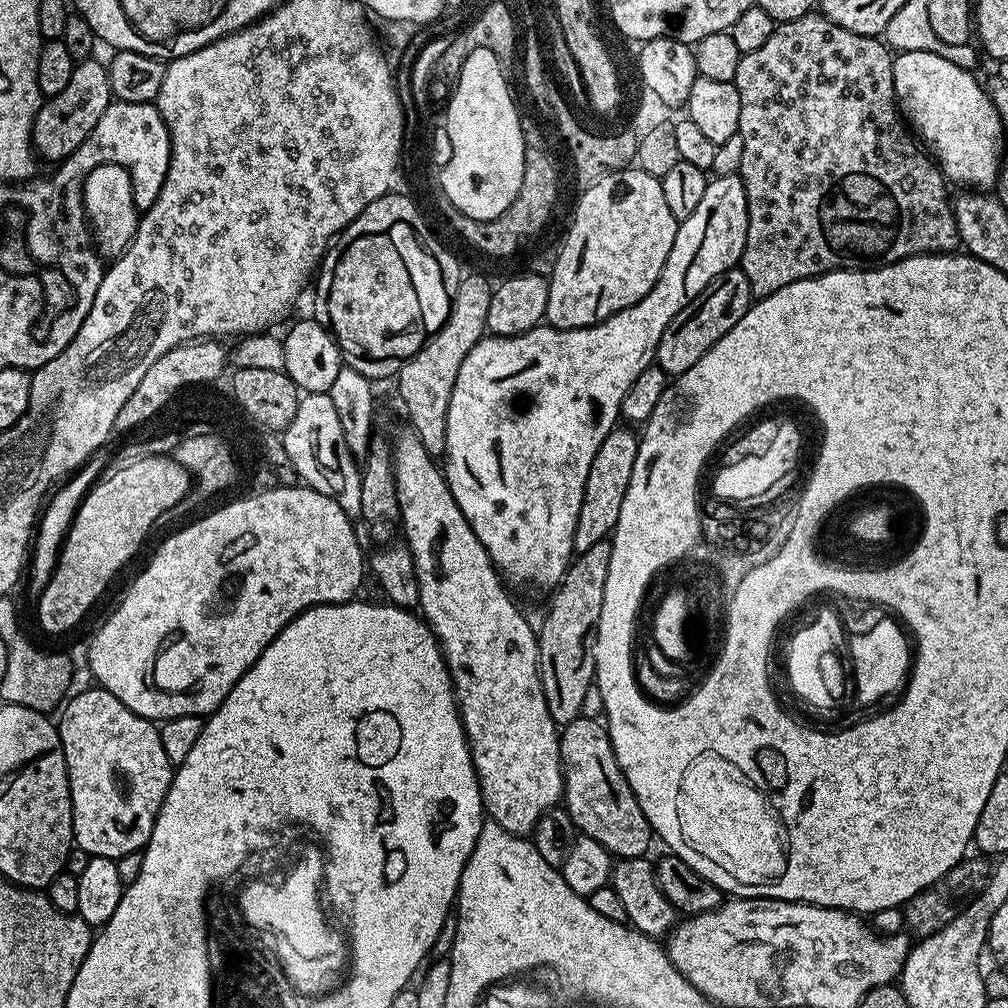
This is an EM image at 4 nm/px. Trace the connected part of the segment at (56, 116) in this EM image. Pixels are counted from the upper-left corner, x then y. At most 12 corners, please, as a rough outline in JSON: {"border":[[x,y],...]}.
{"border":[[79,61],[32,123],[41,161],[86,142],[113,100],[107,67]]}

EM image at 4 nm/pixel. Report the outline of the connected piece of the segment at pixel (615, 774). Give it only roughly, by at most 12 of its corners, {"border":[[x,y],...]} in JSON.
{"border":[[563,725],[562,804],[613,857],[644,856],[654,833],[607,727]]}

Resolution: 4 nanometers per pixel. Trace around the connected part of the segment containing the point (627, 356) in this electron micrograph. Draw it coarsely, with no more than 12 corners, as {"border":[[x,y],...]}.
{"border":[[713,175],[656,285],[485,335],[442,471],[509,585],[559,585],[586,474],[670,322],[737,267]]}

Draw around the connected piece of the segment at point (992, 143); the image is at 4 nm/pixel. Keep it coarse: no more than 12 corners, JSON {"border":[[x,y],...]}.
{"border":[[892,61],[903,119],[953,185],[995,189],[1002,121],[971,71]]}

